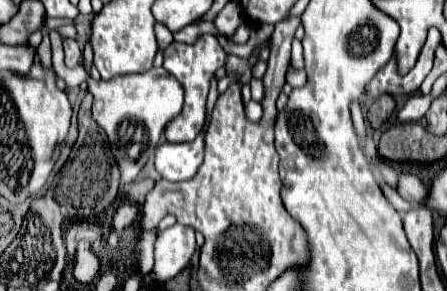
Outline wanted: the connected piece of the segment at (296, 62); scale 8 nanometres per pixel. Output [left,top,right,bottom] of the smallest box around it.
[291,38,303,70]

